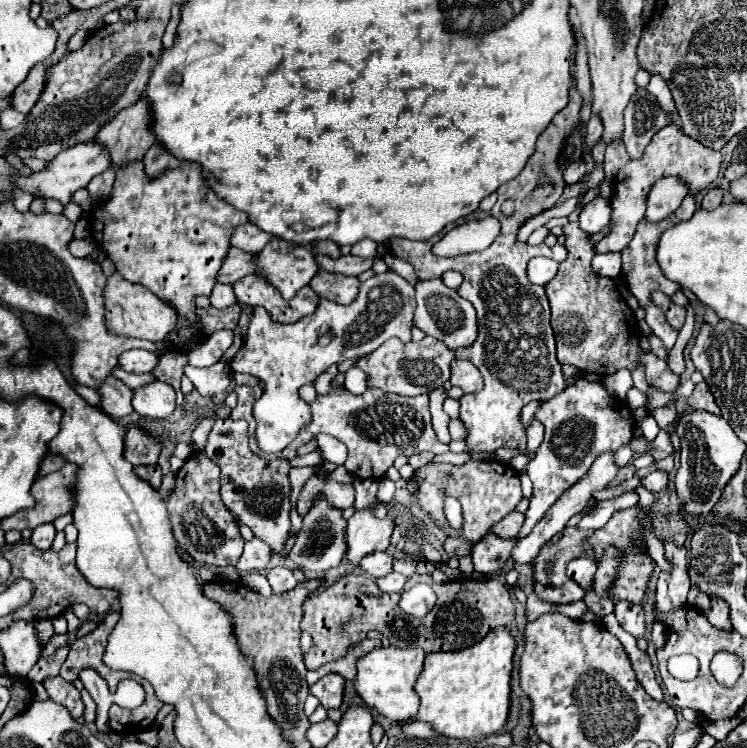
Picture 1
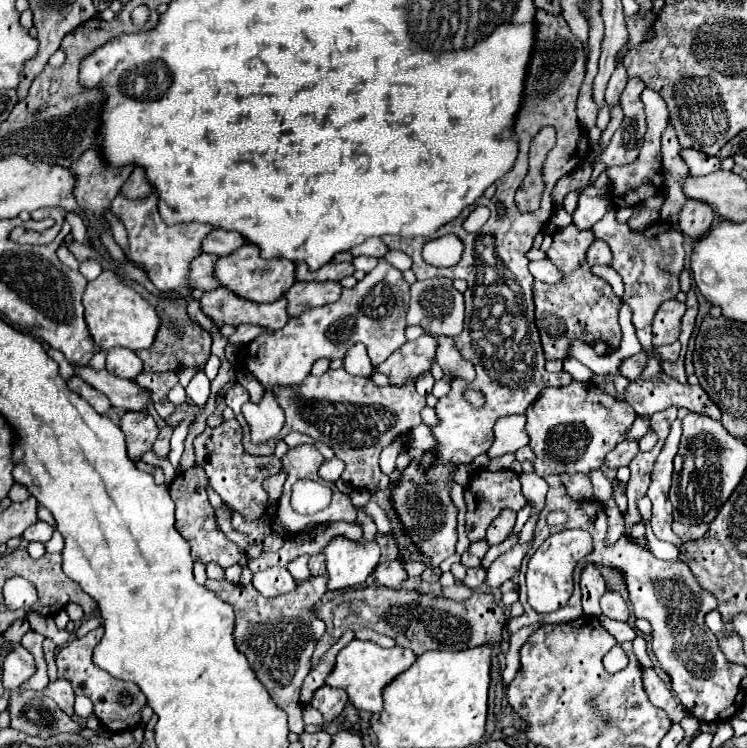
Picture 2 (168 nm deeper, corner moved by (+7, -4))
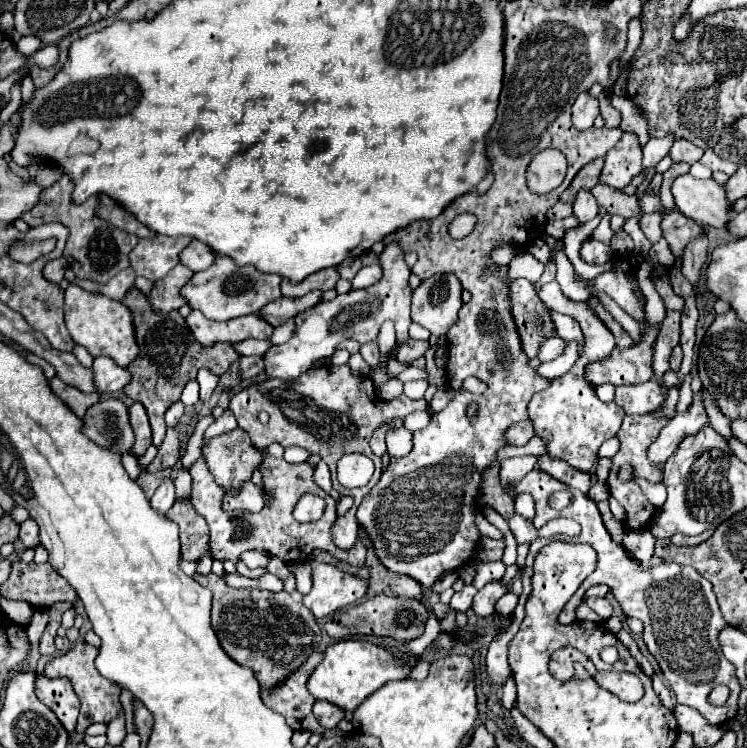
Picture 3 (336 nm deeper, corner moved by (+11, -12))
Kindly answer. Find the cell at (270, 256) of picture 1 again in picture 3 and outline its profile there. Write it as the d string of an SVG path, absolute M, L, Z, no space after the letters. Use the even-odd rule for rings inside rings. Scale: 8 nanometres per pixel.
M217 256L207 270L191 276L191 280L185 284L181 294L185 296L185 302L193 310L203 312L209 320L223 322L223 320L239 318L245 314L255 314L265 304L277 300L281 296L279 282L281 282L281 276L277 274L263 274L255 270L253 266L247 266L247 264L239 266L227 256Z

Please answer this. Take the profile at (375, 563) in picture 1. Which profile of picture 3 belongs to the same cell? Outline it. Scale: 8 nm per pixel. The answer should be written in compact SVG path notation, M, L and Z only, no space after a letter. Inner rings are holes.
M397 576L393 582L391 582L391 590L393 594L401 596L401 598L419 598L423 596L423 586L409 578L409 576Z

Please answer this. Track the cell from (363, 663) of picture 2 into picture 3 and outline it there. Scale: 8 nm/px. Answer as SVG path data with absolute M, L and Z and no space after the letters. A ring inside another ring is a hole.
M339 640L331 646L327 646L325 656L321 664L313 670L313 674L307 680L307 690L315 696L315 700L325 700L341 710L353 712L367 696L371 696L375 690L379 690L385 682L405 678L411 670L407 666L401 666L385 648L379 648L365 640Z

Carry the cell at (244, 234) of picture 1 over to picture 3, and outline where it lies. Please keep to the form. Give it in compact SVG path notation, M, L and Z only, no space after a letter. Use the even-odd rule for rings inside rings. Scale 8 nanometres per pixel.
M191 240L191 244L185 250L181 250L181 256L179 256L179 262L193 272L209 268L213 260L215 260L215 254L209 250L209 246L205 246L199 240Z

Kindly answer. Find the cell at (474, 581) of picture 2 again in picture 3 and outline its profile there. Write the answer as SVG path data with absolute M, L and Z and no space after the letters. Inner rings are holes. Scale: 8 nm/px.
M465 586L461 592L455 592L451 598L451 608L455 612L467 612L471 608L471 600L477 594L477 590L473 586Z

